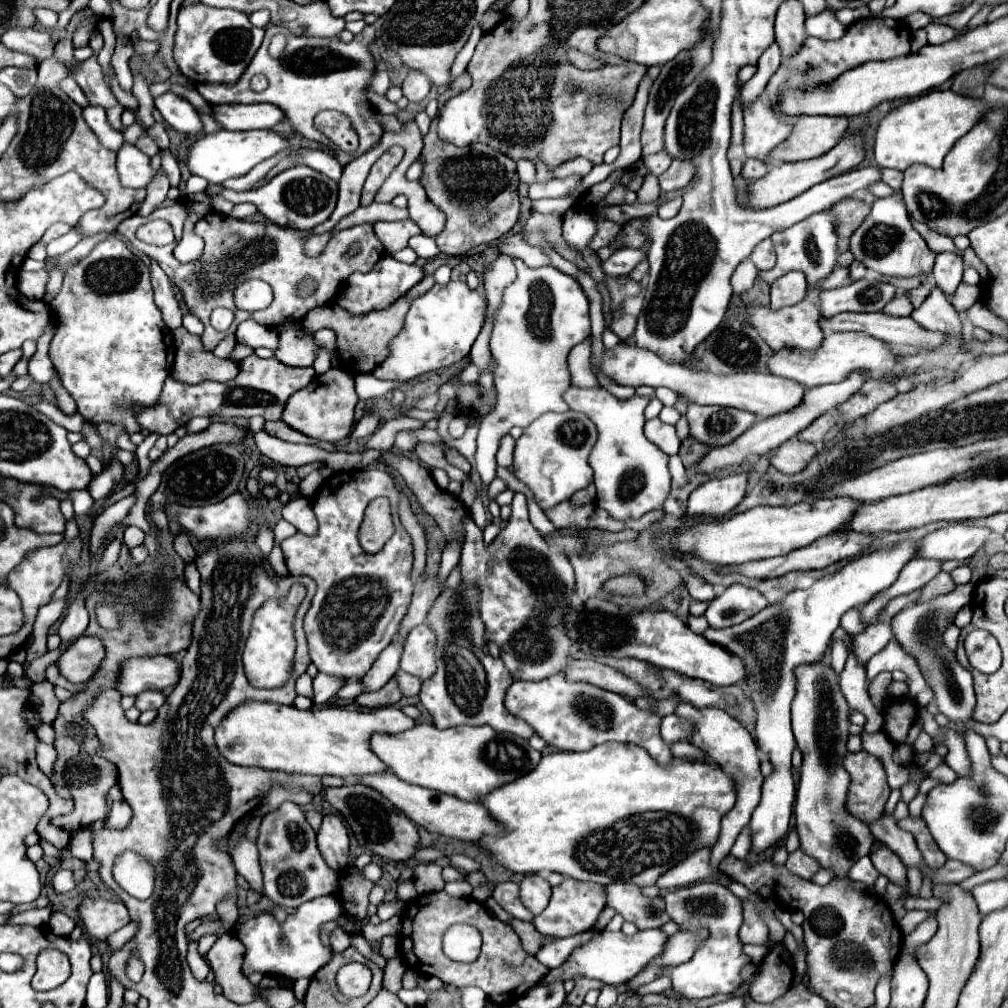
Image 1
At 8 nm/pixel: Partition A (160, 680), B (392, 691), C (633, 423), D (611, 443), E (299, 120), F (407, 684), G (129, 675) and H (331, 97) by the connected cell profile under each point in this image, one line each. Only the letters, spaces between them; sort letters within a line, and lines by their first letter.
A G
B
C D
E H
F

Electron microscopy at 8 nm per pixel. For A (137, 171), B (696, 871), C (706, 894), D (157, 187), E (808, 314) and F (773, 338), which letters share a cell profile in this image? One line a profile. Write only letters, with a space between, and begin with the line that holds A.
A
B
C
D
E F

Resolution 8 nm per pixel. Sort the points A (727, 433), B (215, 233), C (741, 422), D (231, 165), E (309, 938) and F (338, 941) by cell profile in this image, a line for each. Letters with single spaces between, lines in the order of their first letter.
A C
B
D
E
F

